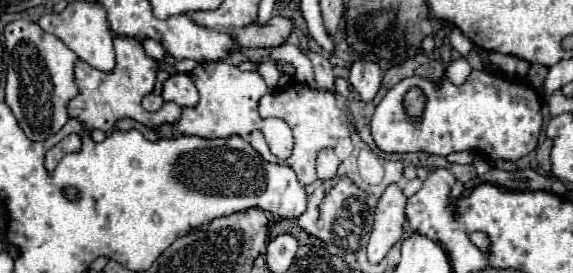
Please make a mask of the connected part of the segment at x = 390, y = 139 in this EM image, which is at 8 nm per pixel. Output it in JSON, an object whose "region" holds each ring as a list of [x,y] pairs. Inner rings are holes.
{"region":[[[471,70],[467,80],[459,86],[453,84],[447,76],[443,76],[437,82],[421,78],[421,76],[409,76],[409,78],[403,78],[399,84],[395,84],[385,94],[385,98],[377,104],[373,120],[371,120],[371,132],[373,132],[375,144],[383,152],[403,154],[403,152],[425,150],[429,154],[447,156],[451,152],[475,150],[477,154],[485,156],[491,162],[497,162],[497,160],[513,160],[515,162],[521,156],[527,156],[529,152],[533,152],[537,148],[537,140],[541,134],[541,126],[543,126],[541,106],[543,106],[543,102],[541,102],[541,96],[537,94],[537,90],[531,90],[529,86],[515,84],[509,80],[501,80],[501,78],[487,74],[483,70]],[[411,86],[423,88],[423,92],[427,96],[427,106],[425,106],[425,114],[423,114],[421,122],[411,122],[403,110],[403,96]]]}

